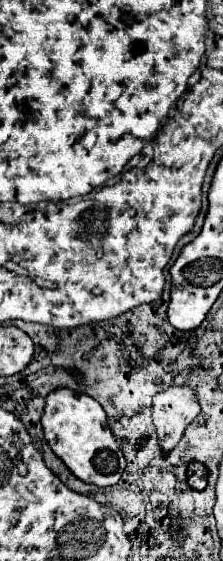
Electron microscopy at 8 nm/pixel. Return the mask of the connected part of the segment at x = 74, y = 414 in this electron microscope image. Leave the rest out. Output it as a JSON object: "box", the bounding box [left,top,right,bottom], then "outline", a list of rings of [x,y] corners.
{"box":[42,389,126,487],"outline":[[[54,389],[46,397],[42,429],[54,455],[60,457],[80,481],[98,487],[116,485],[120,481],[126,467],[124,453],[120,451],[112,431],[108,429],[106,413],[96,399],[72,389]]]}

